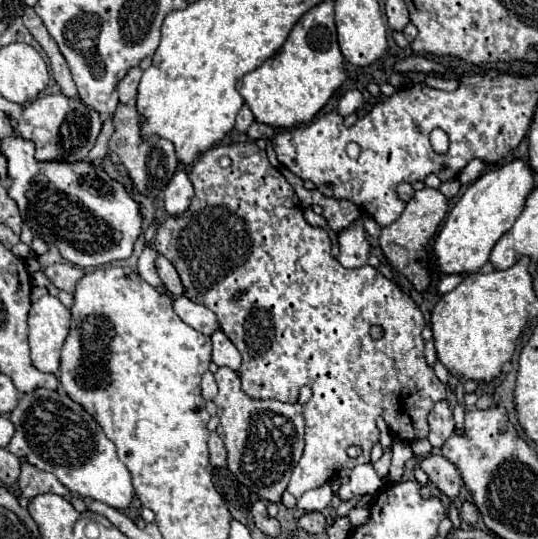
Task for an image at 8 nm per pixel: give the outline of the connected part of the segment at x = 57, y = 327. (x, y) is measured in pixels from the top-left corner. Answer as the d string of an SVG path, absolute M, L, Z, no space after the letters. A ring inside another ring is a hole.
M43 295L29 311L31 363L43 373L57 373L57 359L69 333L71 313L57 297Z

